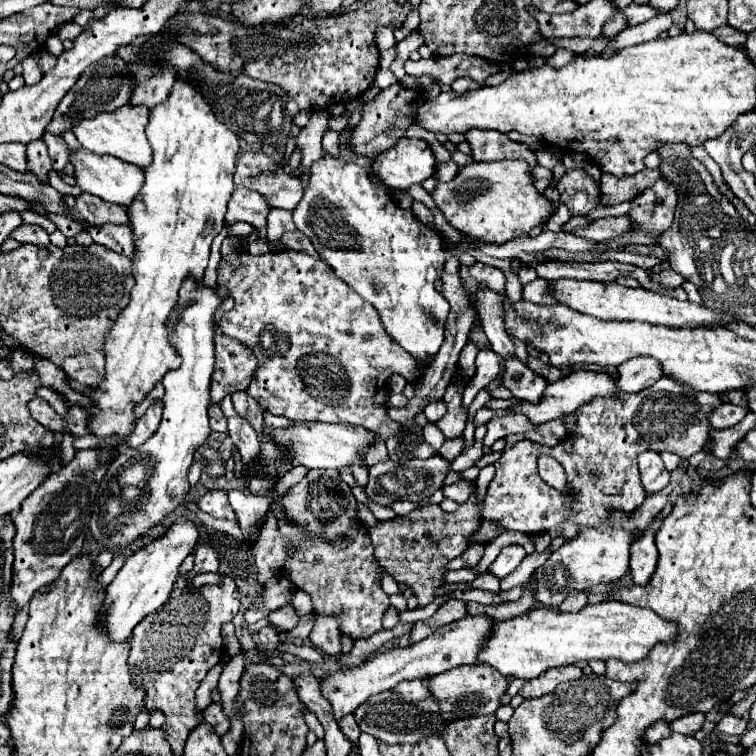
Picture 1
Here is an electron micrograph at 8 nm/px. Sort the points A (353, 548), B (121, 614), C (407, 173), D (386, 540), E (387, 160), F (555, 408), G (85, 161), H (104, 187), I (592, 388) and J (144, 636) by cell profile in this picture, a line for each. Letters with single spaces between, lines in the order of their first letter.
A
B
C E
D
F I
G H
J

